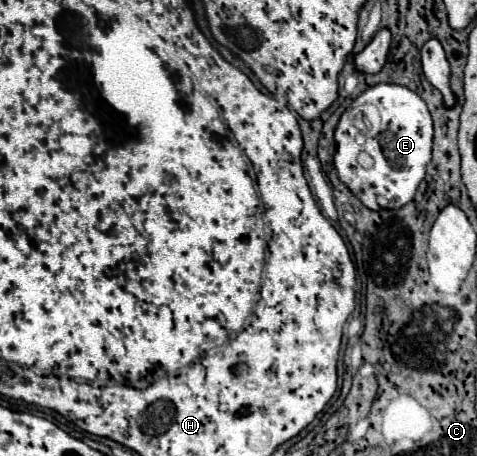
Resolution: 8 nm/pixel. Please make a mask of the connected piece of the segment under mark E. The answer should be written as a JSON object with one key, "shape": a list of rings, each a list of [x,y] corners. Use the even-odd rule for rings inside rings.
{"shape":[[[375,84],[359,94],[353,104],[373,104],[381,114],[381,132],[375,138],[367,138],[365,144],[357,142],[355,126],[343,118],[335,130],[337,150],[333,154],[339,180],[369,208],[369,210],[395,210],[413,200],[419,182],[425,178],[425,166],[431,160],[431,142],[434,126],[427,104],[409,88],[401,84]],[[359,152],[367,152],[373,158],[371,168],[363,168],[357,162]]]}

